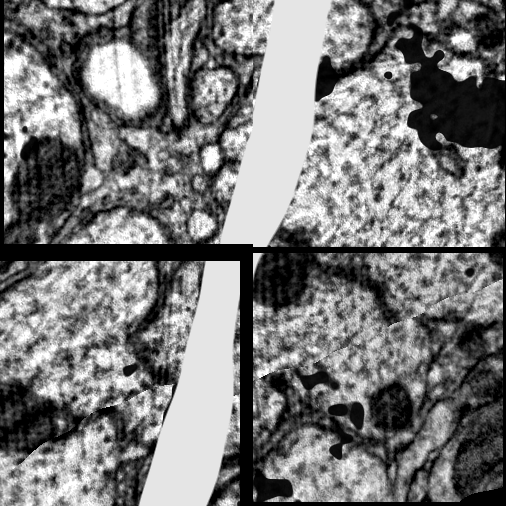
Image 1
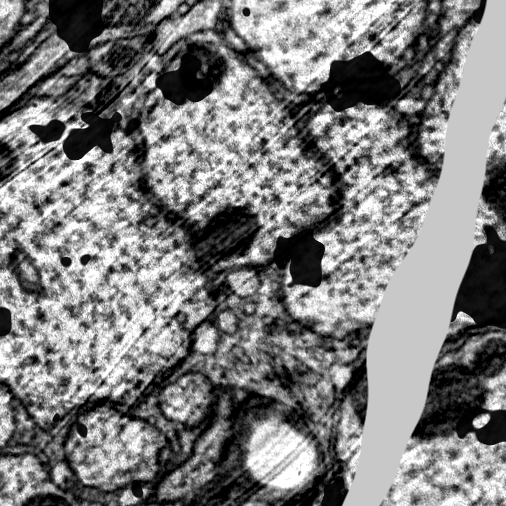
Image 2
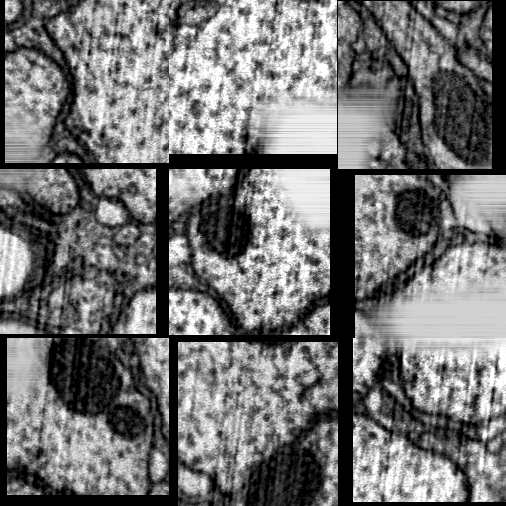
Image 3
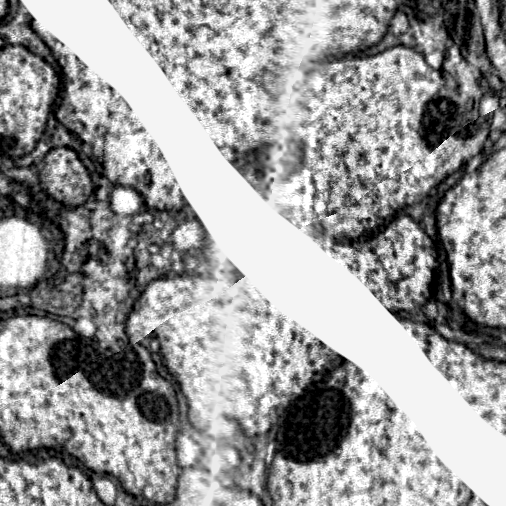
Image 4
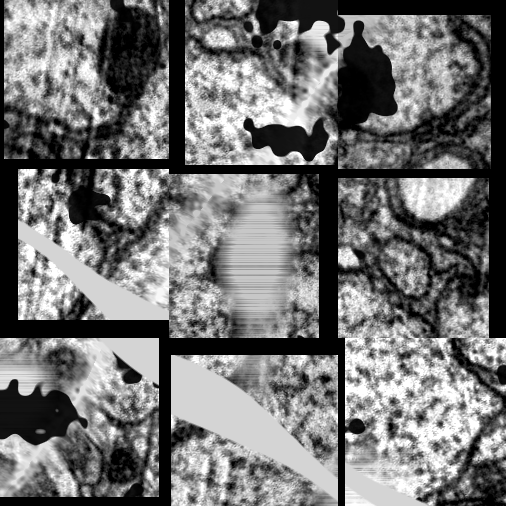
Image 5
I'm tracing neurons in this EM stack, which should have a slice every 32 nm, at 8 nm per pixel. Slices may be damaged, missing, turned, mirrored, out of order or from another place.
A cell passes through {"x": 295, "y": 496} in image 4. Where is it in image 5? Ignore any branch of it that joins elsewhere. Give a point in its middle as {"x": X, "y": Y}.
{"x": 67, "y": 18}

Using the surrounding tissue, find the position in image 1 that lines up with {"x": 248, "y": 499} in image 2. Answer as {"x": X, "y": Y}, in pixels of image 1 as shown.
{"x": 128, "y": 22}

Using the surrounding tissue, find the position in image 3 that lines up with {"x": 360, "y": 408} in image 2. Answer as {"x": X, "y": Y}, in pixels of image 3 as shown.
{"x": 62, "y": 343}

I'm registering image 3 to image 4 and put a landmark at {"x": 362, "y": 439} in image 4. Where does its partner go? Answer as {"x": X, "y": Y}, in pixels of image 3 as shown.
{"x": 328, "y": 505}

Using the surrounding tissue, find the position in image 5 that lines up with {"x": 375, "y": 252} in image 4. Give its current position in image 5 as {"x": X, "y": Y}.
{"x": 159, "y": 181}

